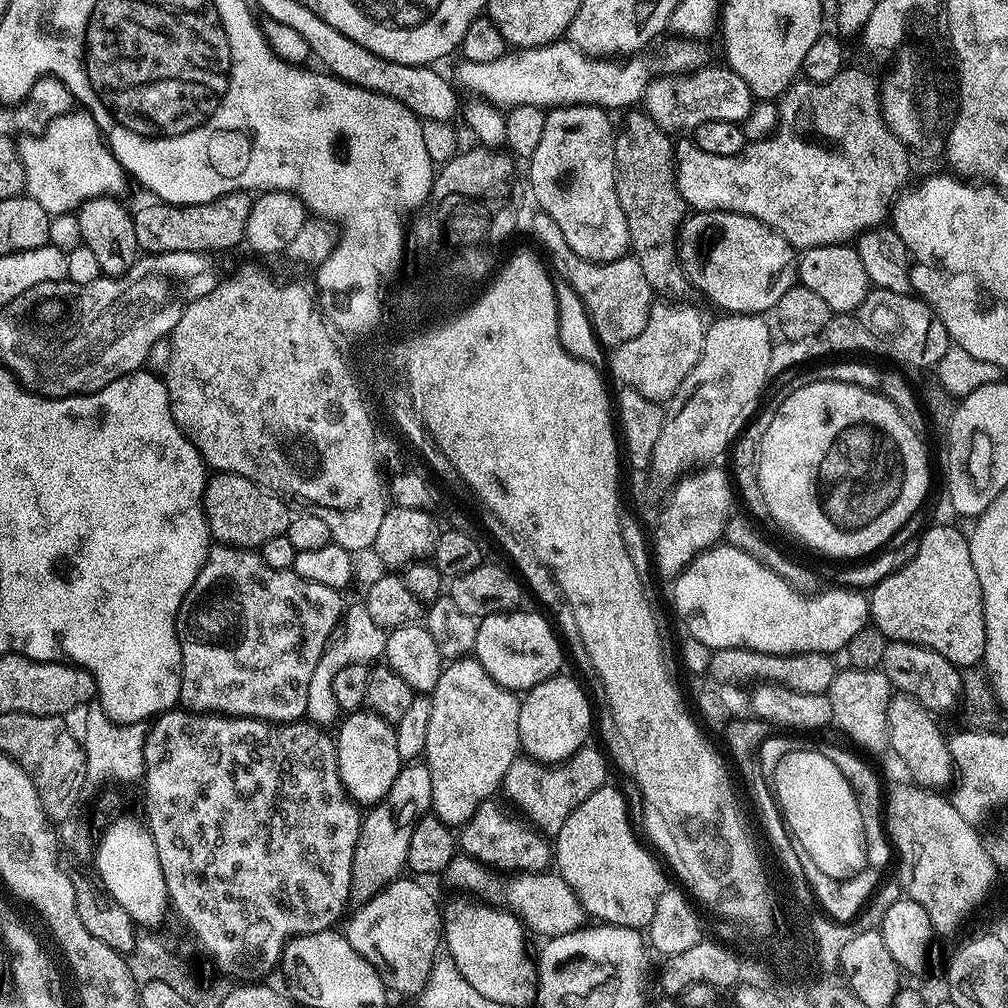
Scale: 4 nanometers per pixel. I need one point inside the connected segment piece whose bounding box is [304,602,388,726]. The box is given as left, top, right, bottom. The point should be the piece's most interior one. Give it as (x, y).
(359, 640)

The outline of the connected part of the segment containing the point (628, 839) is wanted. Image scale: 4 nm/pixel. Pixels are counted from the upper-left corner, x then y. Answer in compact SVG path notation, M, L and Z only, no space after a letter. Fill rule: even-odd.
M612 787L594 790L594 794L562 822L562 830L554 837L554 868L577 895L589 917L597 916L596 920L605 925L644 930L654 918L666 881L660 873L657 857L636 841L628 821L628 804L623 794Z

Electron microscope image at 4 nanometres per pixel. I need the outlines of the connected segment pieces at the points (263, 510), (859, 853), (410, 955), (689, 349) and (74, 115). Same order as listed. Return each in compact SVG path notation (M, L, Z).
M221 472L209 479L204 502L208 531L213 541L230 548L259 550L270 538L287 533L290 508L277 495L260 487L254 481L234 473Z
M819 750L786 753L772 772L770 788L791 839L799 848L806 850L806 854L810 854L810 862L814 862L814 866L818 866L822 874L830 874L830 878L835 880L845 880L861 872L867 865L862 817L858 814L858 802L854 802L854 790L850 790L850 782L842 778L838 766L834 766L834 762L826 758L826 754Z
M408 879L412 880L392 881L374 898L359 905L357 912L347 917L346 935L350 946L378 970L385 989L416 998L428 985L430 970L442 948L442 908L419 879Z
M664 300L653 303L650 318L638 338L622 342L622 346L611 349L608 368L617 380L617 385L638 390L642 398L657 402L671 401L672 395L686 382L686 374L694 370L702 354L706 320L692 304L671 304Z
M74 110L55 120L43 136L19 141L20 157L26 170L26 192L52 216L75 213L81 204L95 196L116 196L126 173L104 143L94 118Z

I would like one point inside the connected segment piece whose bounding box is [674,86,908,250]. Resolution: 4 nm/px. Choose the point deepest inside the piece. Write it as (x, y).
(812, 188)

